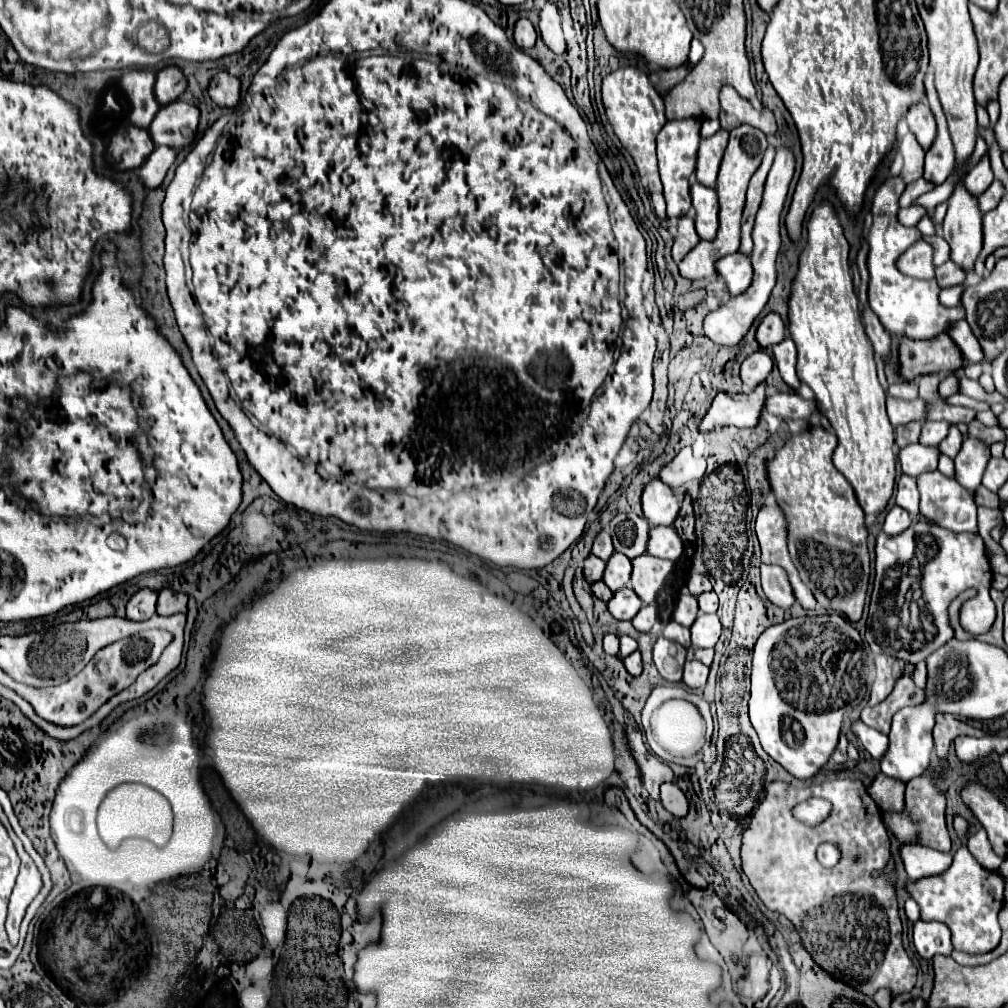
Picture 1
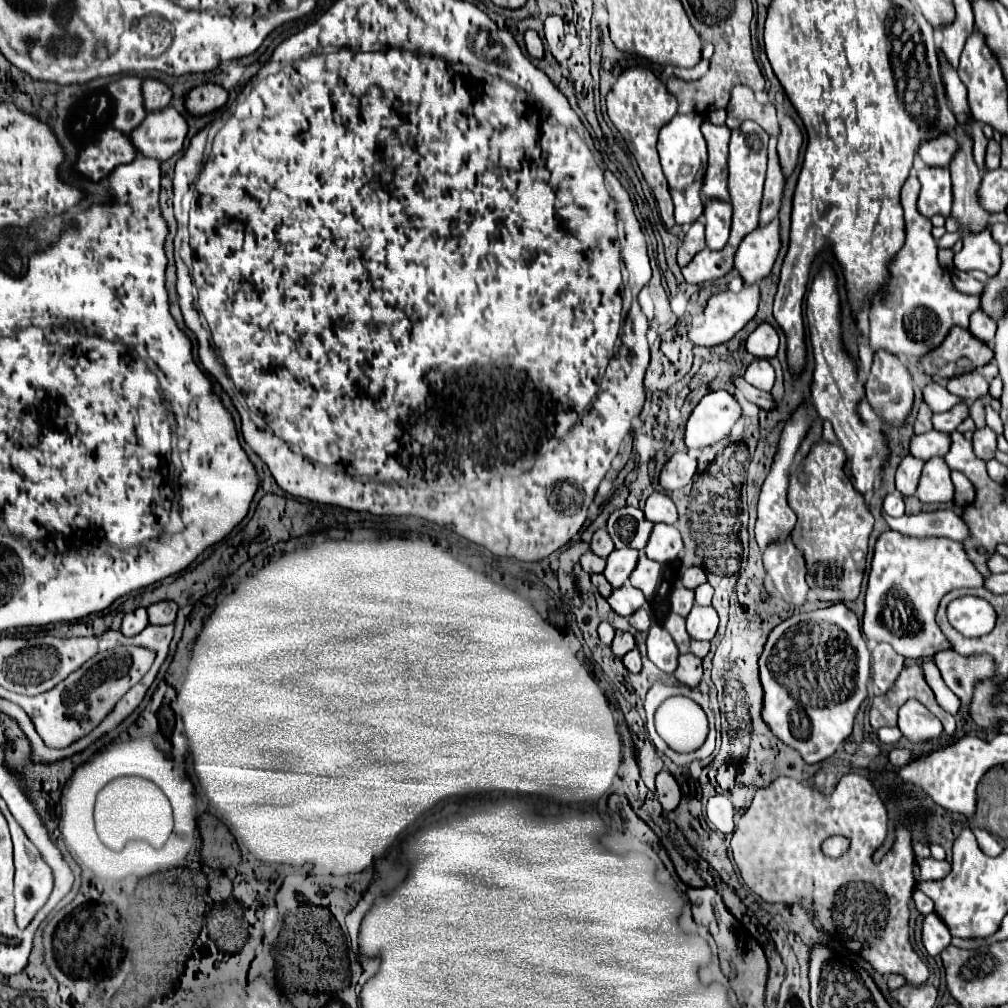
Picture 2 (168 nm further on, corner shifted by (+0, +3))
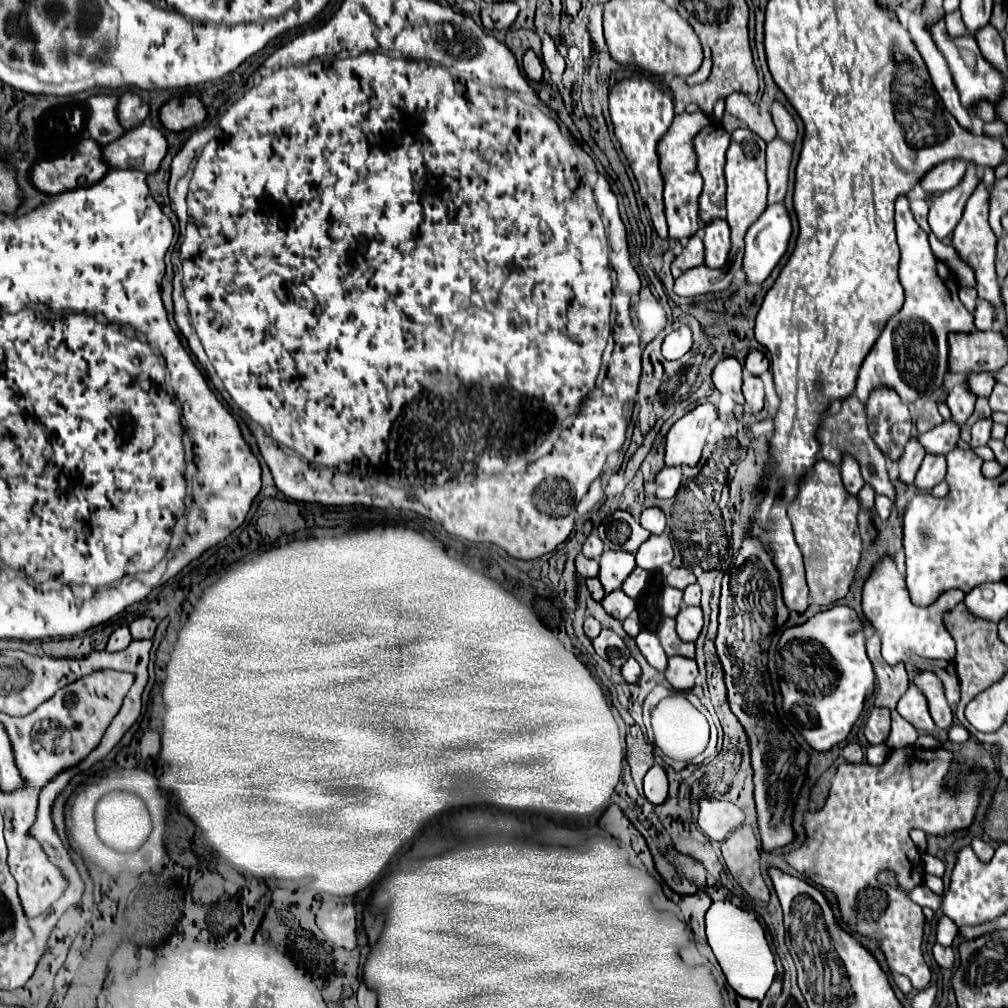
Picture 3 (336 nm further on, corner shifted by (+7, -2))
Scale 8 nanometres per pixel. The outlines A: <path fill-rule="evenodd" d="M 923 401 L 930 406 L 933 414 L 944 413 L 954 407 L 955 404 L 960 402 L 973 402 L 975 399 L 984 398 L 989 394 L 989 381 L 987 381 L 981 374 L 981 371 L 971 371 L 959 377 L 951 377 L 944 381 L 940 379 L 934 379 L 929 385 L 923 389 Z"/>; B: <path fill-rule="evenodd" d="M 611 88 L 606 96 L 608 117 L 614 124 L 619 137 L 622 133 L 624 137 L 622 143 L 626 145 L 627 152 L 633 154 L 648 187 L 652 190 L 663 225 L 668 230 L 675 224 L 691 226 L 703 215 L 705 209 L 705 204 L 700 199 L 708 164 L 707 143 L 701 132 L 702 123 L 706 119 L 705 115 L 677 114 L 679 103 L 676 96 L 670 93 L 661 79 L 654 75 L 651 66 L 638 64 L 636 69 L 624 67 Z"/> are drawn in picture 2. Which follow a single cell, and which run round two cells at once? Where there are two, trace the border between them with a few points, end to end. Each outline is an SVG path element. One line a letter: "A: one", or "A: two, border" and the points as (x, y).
A: two, border (945, 383), (944, 385), (951, 392), (965, 401)
B: two, border (676, 113), (658, 131), (656, 142), (659, 163), (672, 201), (672, 213), (675, 223)

